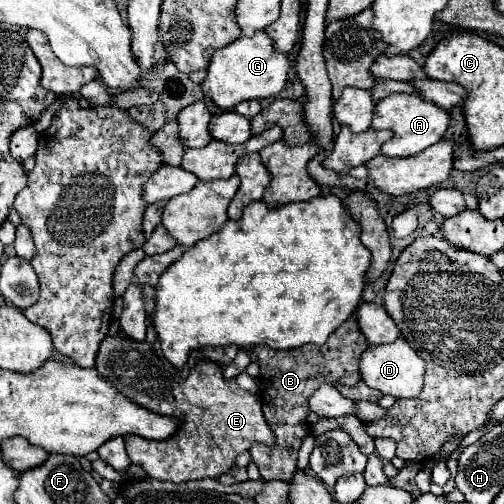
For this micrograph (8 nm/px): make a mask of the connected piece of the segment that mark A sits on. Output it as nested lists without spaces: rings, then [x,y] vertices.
[[[393,94],[377,102],[371,124],[371,128],[375,130],[389,128],[395,132],[395,136],[383,144],[383,154],[391,158],[409,158],[413,154],[423,152],[427,146],[437,144],[445,136],[447,126],[449,126],[449,112],[433,102],[421,100],[421,96],[417,94]]]

